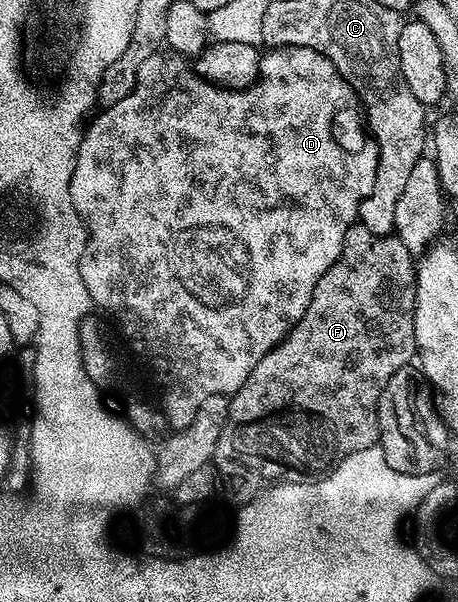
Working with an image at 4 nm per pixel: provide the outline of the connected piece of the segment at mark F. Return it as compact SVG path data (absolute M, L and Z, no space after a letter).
M361 225L350 226L347 236L343 236L341 254L335 260L335 264L331 264L331 268L327 268L327 272L323 272L319 284L315 284L315 288L311 292L311 300L307 304L307 312L303 312L303 316L290 328L285 339L275 348L271 348L271 352L267 352L267 356L263 356L263 360L259 360L259 364L255 364L255 368L251 368L251 376L247 376L247 380L243 380L243 388L239 388L229 398L229 419L223 425L223 430L219 433L218 438L221 442L221 450L229 450L229 454L233 454L232 462L236 458L241 458L241 462L245 462L245 466L253 466L253 470L261 470L261 474L273 474L273 478L278 482L284 482L286 478L297 478L297 470L301 470L301 474L309 474L309 470L321 470L321 466L325 466L325 462L329 462L334 467L347 455L359 452L368 446L378 445L381 437L377 419L379 396L383 392L387 380L391 380L391 376L395 376L395 372L406 369L415 358L413 344L414 255L409 253L407 244L403 244L403 240L399 240L396 233L376 234L375 231L368 230L367 227Z

